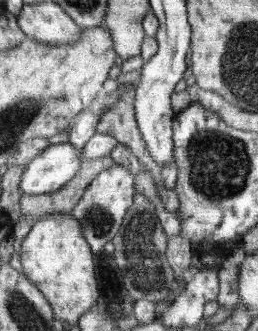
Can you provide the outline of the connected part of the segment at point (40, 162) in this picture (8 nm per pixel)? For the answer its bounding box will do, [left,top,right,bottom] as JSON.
[19,142,82,195]

